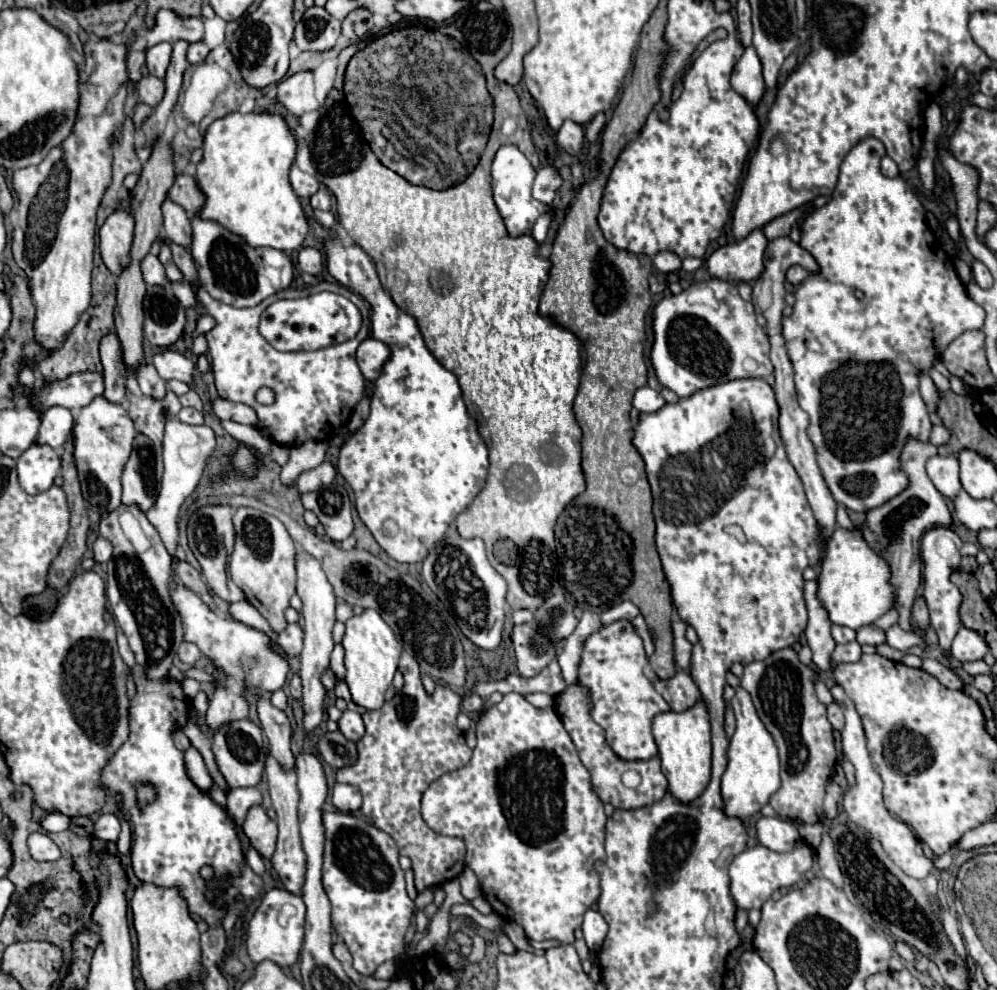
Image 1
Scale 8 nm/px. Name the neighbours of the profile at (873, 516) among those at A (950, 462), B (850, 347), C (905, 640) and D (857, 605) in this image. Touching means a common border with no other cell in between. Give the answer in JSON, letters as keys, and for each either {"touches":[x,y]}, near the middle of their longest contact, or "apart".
{"A":{"touches":[932,482]},"B":{"touches":[902,471]},"C":{"touches":[901,627]},"D":{"touches":[883,562]}}

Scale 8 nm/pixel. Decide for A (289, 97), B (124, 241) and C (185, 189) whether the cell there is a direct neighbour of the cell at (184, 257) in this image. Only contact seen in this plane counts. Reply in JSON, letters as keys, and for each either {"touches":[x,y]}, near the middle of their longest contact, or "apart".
{"A":"apart","B":"apart","C":"apart"}

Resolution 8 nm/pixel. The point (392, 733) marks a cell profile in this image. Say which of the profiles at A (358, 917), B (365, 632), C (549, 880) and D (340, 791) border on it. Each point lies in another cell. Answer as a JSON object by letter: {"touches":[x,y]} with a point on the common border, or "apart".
{"A":{"touches":[385,832]},"B":{"touches":[376,708]},"C":{"touches":[426,822]},"D":{"touches":[357,788]}}

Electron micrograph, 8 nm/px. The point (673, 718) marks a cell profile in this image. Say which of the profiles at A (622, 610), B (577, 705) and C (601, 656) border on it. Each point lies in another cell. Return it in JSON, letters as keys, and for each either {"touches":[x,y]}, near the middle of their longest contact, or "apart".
{"A":"apart","B":{"touches":[662,772]},"C":{"touches":[651,729]}}

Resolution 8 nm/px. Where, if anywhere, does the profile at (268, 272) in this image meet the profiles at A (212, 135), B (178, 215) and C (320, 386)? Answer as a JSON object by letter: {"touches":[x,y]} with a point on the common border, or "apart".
{"A":{"touches":[241,235]},"B":{"touches":[191,231]},"C":{"touches":[244,306]}}

